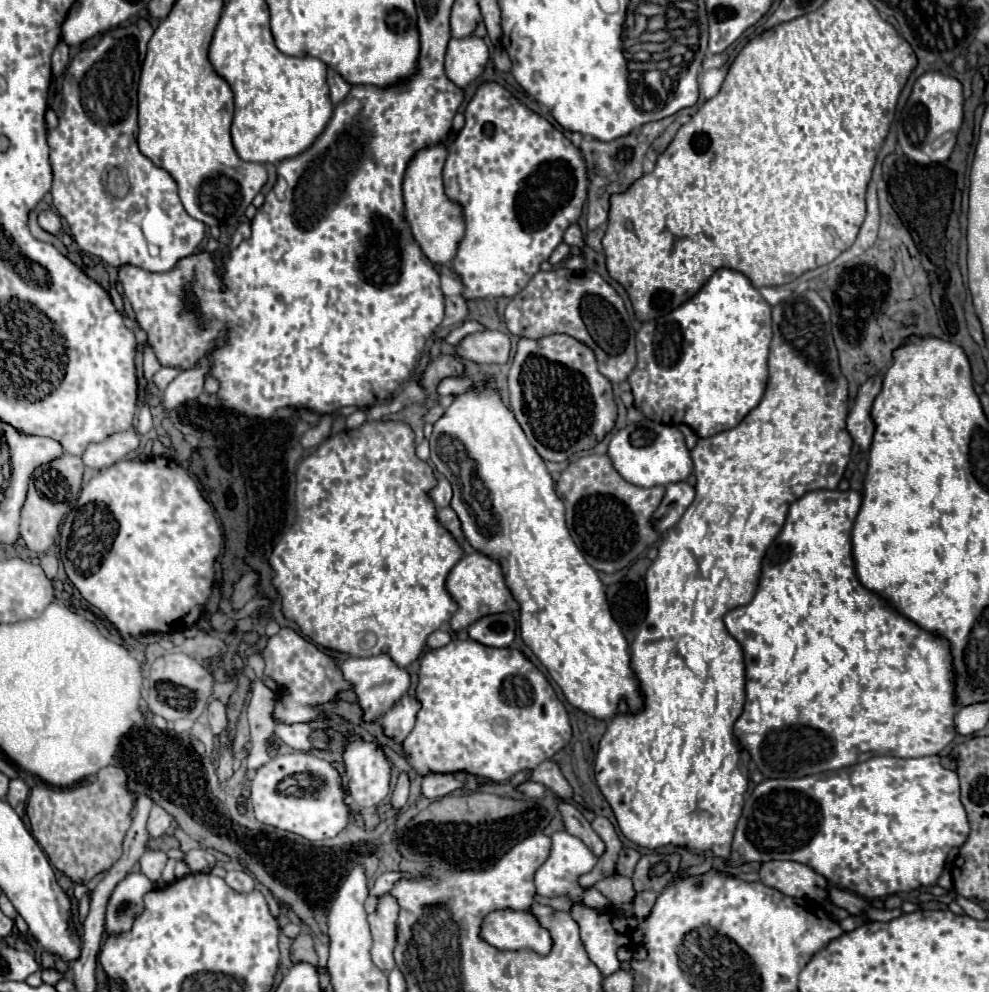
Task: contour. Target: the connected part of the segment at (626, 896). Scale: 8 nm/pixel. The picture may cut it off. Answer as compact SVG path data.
M618 874L597 882L594 887L601 892L612 905L632 903L636 895L631 878Z

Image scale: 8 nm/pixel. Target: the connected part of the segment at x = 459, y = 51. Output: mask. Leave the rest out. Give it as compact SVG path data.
M478 36L452 38L445 55L445 74L460 88L476 80L488 62L488 46Z

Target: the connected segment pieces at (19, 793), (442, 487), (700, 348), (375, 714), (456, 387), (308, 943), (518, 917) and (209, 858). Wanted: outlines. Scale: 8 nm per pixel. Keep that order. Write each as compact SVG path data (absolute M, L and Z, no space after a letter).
M12 778L8 784L8 804L18 812L18 816L24 818L26 810L26 798L28 798L30 788L24 784L22 778Z
M438 476L436 480L438 480L438 484L428 492L428 496L430 496L430 500L434 502L436 508L444 508L444 506L450 504L452 488L450 488L450 482L444 476Z
M720 268L680 308L642 324L636 334L638 364L628 382L634 394L634 406L648 420L662 424L688 424L700 438L708 438L734 428L760 404L768 382L768 348L772 342L772 328L770 306L760 296L762 289L758 290L744 274Z
M386 654L370 656L370 658L346 658L340 666L342 676L346 682L352 684L354 694L358 696L358 706L362 708L362 720L374 722L382 718L394 704L406 694L410 688L410 676L404 668L398 668Z
M462 376L462 378L442 378L436 386L436 392L442 396L454 394L454 392L466 392L466 388L470 388L474 380L470 376Z
M300 934L294 938L294 944L290 948L292 962L308 962L312 966L318 966L318 956L314 952L314 940L308 934Z
M498 910L486 916L482 938L498 950L530 948L538 954L550 952L550 934L528 912Z
M188 850L188 852L184 852L184 862L190 868L190 872L200 872L206 866L212 866L216 862L216 858L206 850Z

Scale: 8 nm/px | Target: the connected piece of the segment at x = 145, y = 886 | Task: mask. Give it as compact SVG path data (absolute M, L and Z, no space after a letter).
M132 872L118 882L106 906L106 934L128 932L144 910L144 894L152 888L154 884L142 872Z

